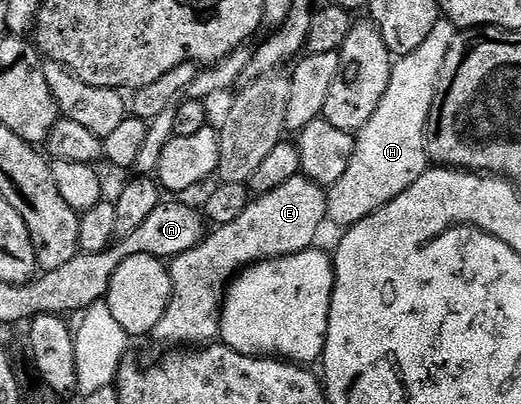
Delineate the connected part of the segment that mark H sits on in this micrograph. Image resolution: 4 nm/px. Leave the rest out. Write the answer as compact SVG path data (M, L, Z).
M444 17L438 18L431 34L427 36L427 41L423 41L423 45L415 49L415 53L407 53L394 62L391 81L387 85L387 93L383 93L383 101L379 101L379 109L375 109L371 121L367 121L365 128L356 132L357 144L351 157L351 165L347 165L347 173L343 173L343 177L339 177L339 181L335 181L335 185L328 188L327 219L330 224L333 222L335 226L341 227L340 229L355 226L359 221L371 217L377 210L383 209L387 201L395 201L399 193L411 189L411 185L415 185L415 181L419 181L419 177L423 177L423 173L430 170L431 160L425 152L425 130L431 105L435 101L441 66L443 61L447 61L447 53L458 34L459 29L456 25Z

